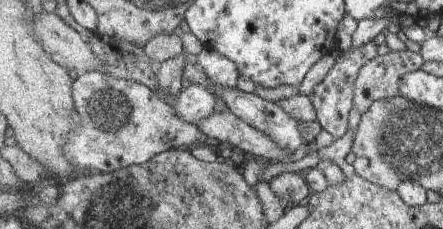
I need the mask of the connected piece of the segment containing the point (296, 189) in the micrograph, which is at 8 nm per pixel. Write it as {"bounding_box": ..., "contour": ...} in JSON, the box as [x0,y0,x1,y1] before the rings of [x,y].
{"bounding_box":[269,172,312,208],"contour":[[[284,172],[269,183],[273,192],[288,208],[306,202],[311,194],[312,188],[302,173]]]}

